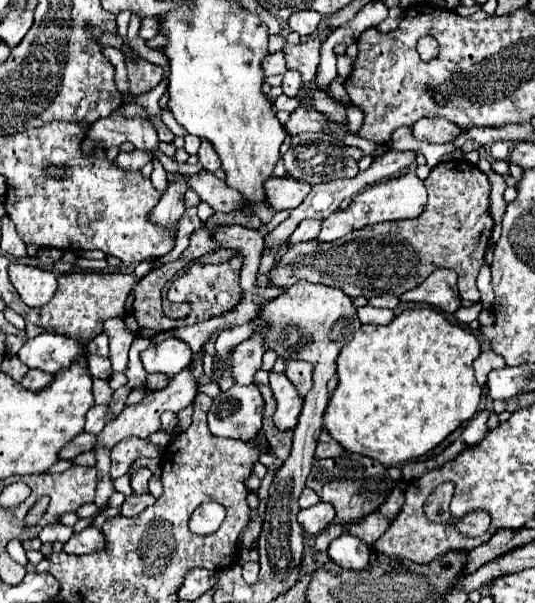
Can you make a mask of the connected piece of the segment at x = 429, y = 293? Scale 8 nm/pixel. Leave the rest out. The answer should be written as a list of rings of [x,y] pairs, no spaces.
[[[438,269],[420,287],[404,293],[402,301],[420,301],[440,307],[446,313],[456,313],[460,309],[460,295],[456,287],[456,271]]]

